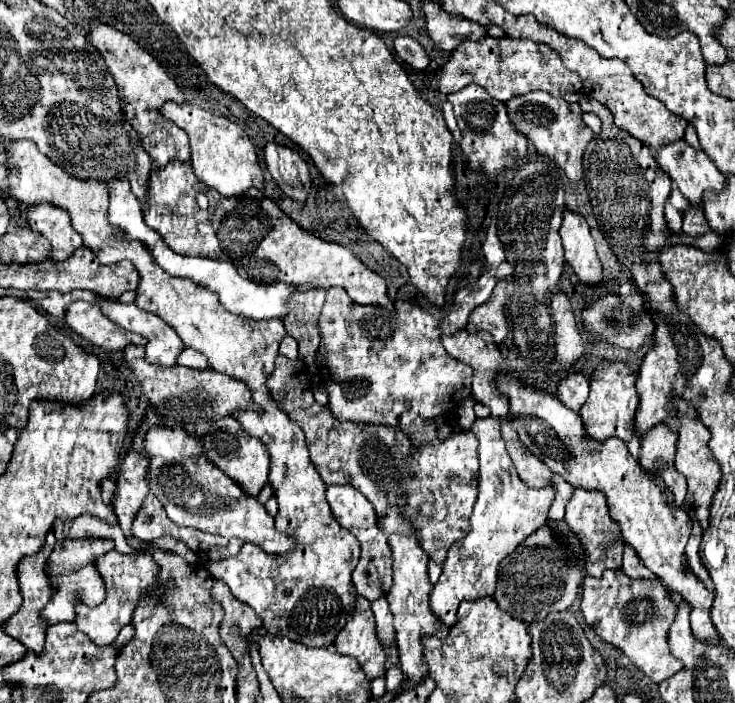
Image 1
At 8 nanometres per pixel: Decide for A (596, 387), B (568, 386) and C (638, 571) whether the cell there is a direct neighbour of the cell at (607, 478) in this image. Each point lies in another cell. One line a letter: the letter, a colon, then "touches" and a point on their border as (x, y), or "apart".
A: touches (598, 439)
B: touches (566, 405)
C: touches (641, 562)

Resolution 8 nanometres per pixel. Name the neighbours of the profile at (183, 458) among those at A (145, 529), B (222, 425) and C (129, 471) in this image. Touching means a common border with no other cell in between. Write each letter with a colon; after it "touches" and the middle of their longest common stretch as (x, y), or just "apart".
A: touches (164, 509)
B: touches (223, 471)
C: touches (148, 471)

